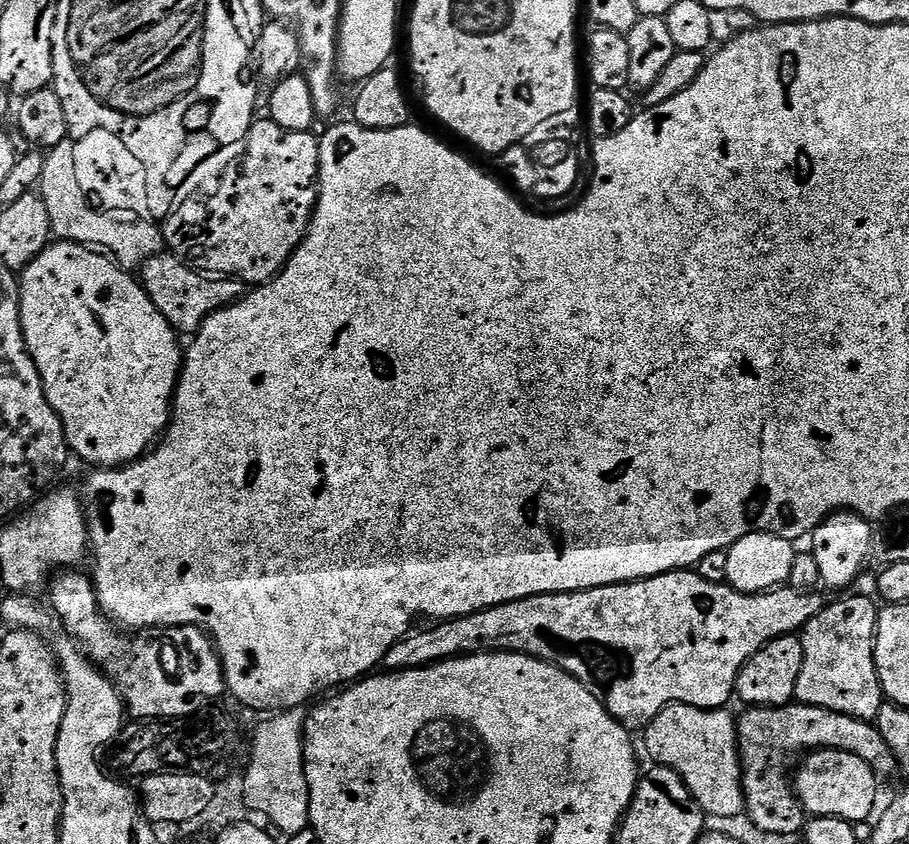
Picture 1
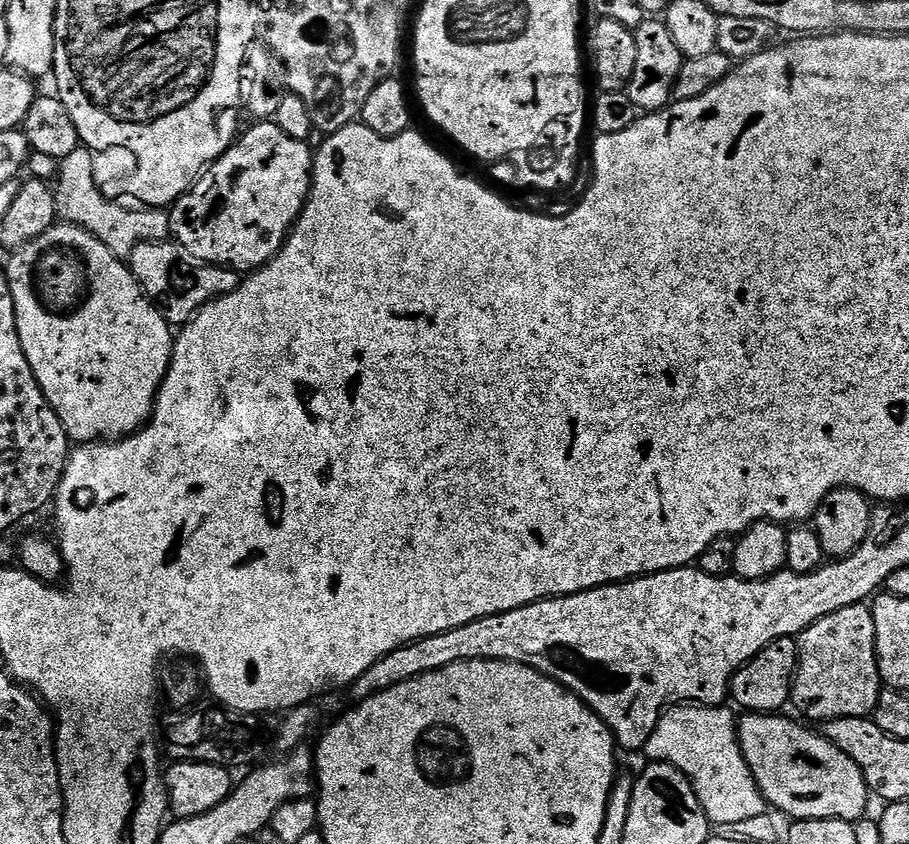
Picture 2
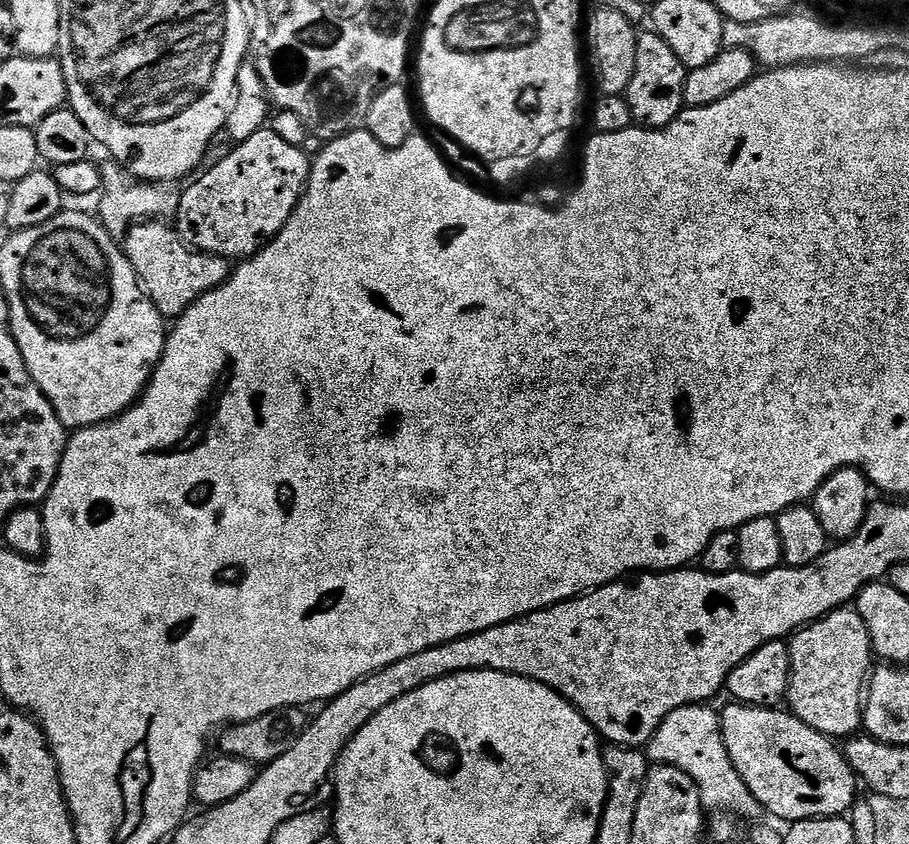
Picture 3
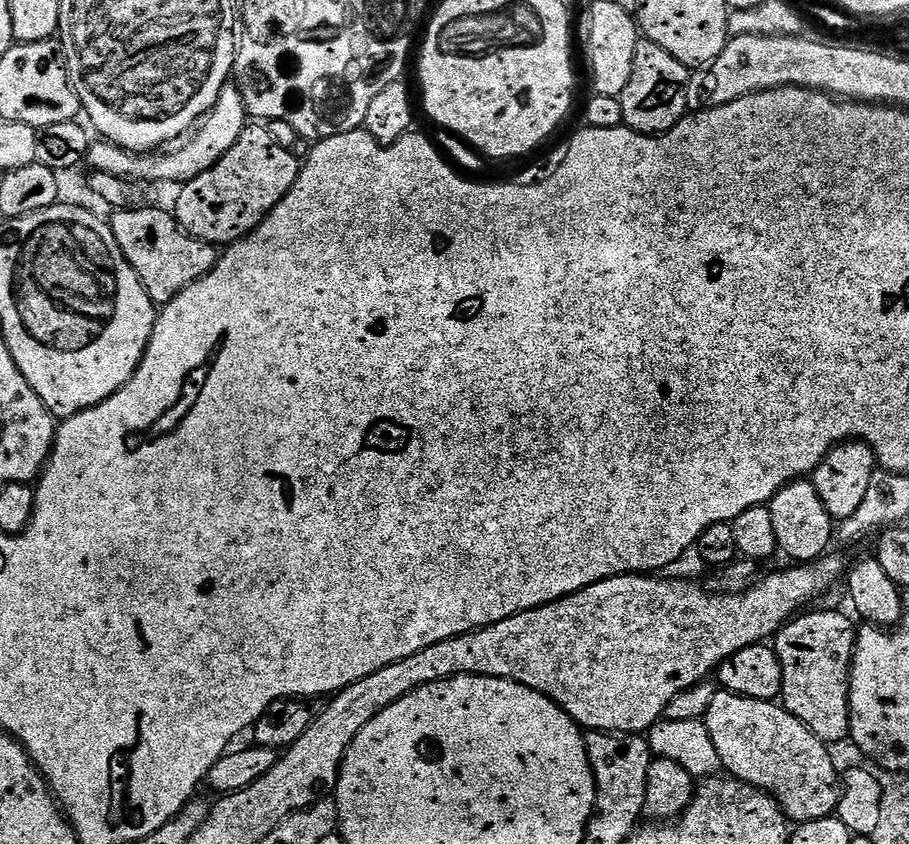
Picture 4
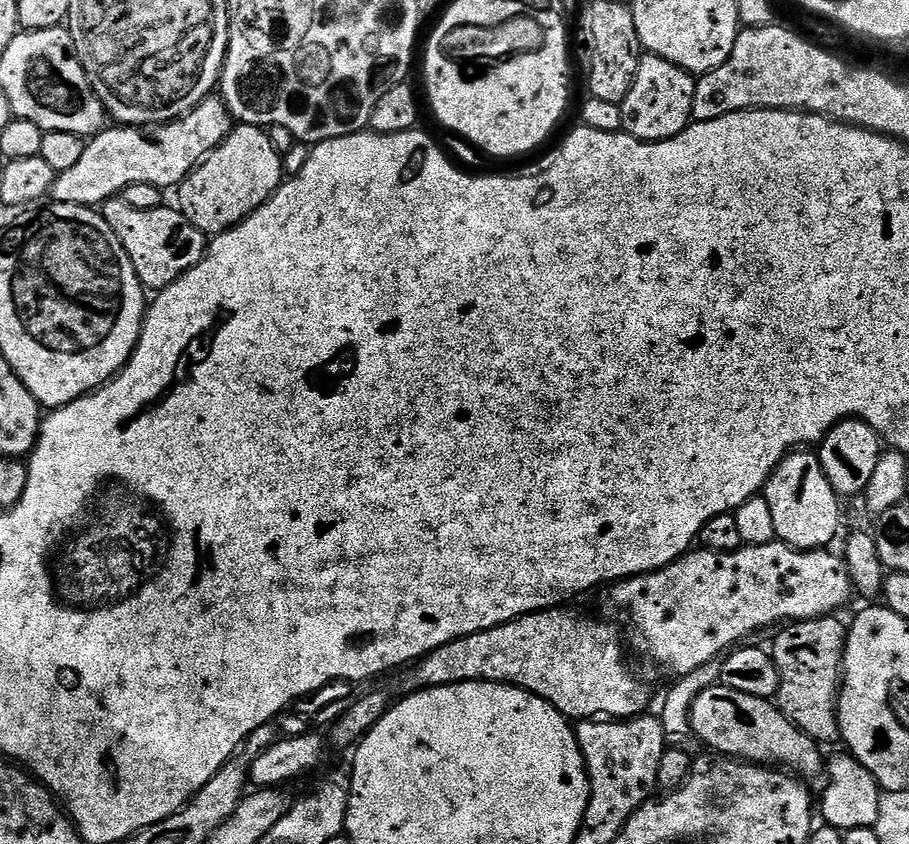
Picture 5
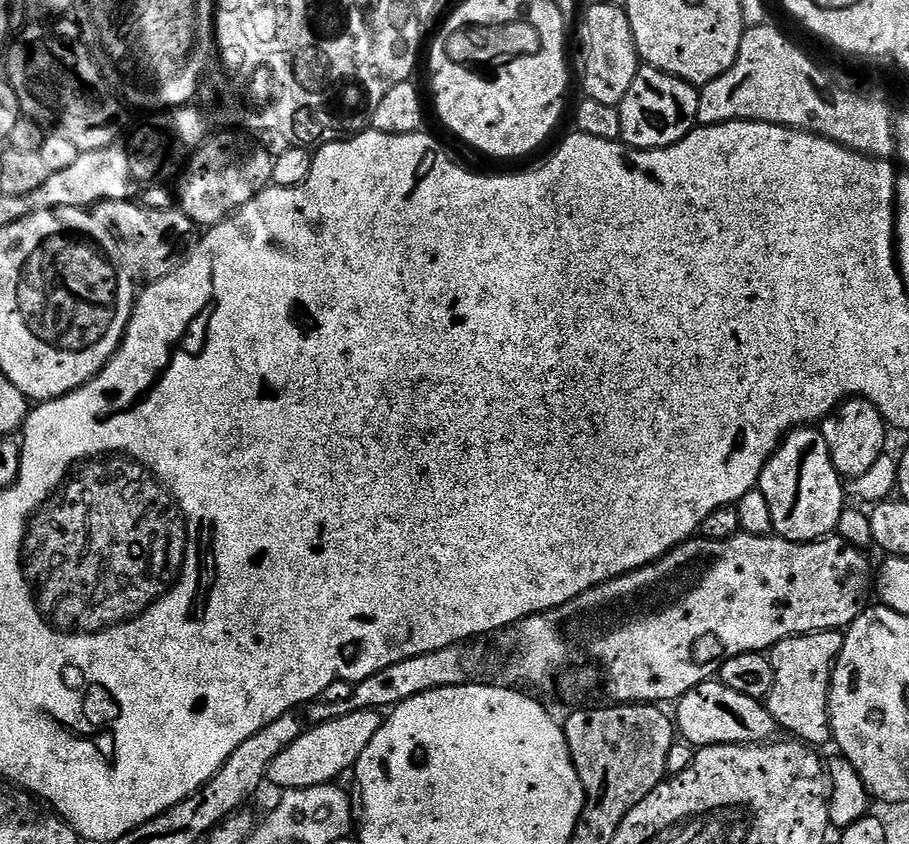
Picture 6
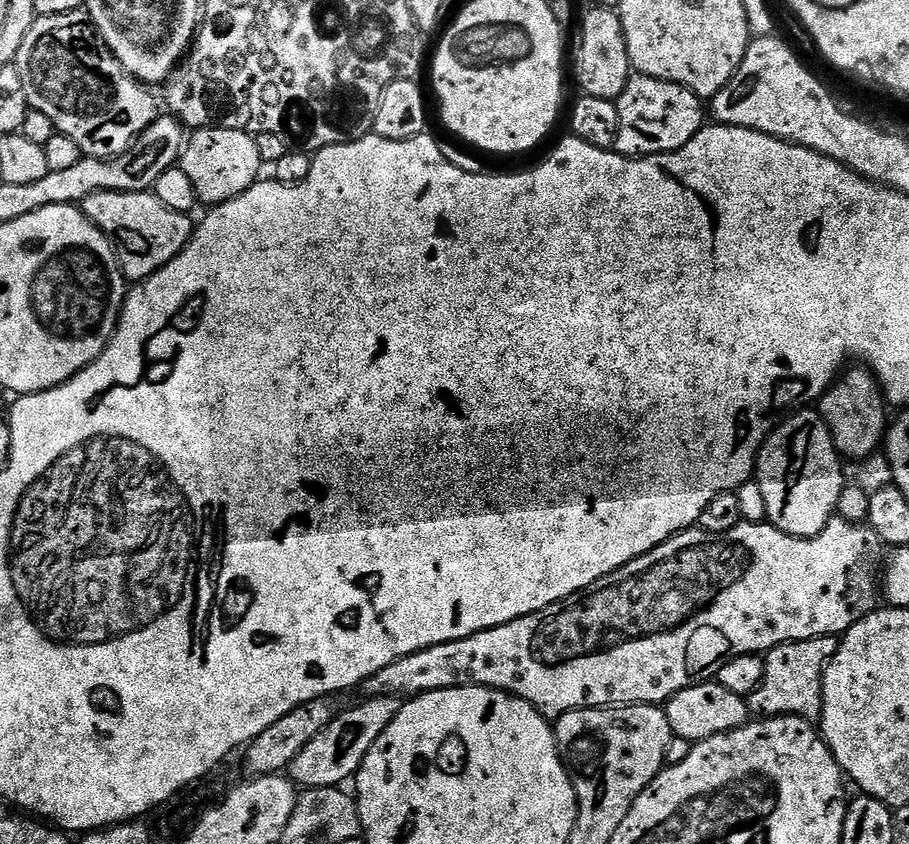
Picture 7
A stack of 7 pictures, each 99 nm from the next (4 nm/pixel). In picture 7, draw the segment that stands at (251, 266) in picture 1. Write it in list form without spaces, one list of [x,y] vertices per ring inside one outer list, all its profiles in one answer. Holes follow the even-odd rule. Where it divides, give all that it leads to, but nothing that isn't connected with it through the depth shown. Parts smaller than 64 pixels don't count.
[[[197,128],[187,137],[178,166],[190,178],[201,205],[215,206],[237,200],[261,179],[262,165],[253,133],[225,128]]]

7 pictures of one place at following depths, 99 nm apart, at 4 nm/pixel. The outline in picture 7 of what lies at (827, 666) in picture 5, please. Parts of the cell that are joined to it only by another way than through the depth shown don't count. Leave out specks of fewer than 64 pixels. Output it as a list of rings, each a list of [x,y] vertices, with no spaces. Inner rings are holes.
[[[819,636],[809,640],[791,640],[789,644],[779,644],[764,656],[764,677],[762,682],[746,698],[748,710],[753,717],[800,716],[803,720],[819,721],[824,705],[824,668],[834,658],[840,648],[840,640],[834,636]]]

